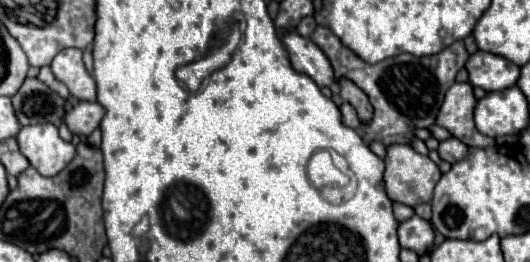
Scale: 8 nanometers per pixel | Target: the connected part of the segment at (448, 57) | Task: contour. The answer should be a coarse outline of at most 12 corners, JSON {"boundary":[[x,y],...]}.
{"boundary":[[325,26],[311,40],[335,78],[369,96],[365,142],[409,144],[435,124],[469,58],[459,40],[433,56],[377,64]]}

